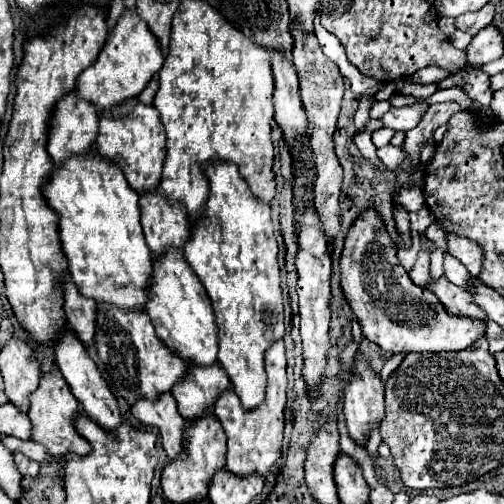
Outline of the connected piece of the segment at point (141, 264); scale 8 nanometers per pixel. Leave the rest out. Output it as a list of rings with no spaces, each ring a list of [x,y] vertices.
[[[90,149],[82,155],[70,155],[62,165],[54,167],[42,195],[48,207],[58,213],[62,253],[78,291],[84,297],[122,309],[144,307],[152,259],[140,225],[138,193],[130,189],[122,171],[114,163],[106,163],[96,149]]]

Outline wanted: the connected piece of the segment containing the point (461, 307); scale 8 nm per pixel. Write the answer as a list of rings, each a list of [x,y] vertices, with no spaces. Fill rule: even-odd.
[[[442,277],[436,283],[430,283],[430,289],[438,295],[440,303],[446,307],[446,311],[450,311],[450,315],[462,315],[468,319],[486,321],[486,313],[474,303],[472,295],[468,291],[456,287],[448,279]]]

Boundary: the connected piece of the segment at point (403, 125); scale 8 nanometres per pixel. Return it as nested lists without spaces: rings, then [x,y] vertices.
[[[414,103],[414,105],[406,105],[406,107],[400,107],[400,109],[390,109],[382,121],[386,127],[394,129],[394,131],[408,131],[408,129],[414,129],[422,115],[426,113],[426,105],[424,103]]]

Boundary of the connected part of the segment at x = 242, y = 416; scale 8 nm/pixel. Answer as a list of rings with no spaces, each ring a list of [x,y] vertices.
[[[284,341],[272,343],[264,355],[264,369],[268,375],[268,385],[266,385],[266,399],[252,411],[244,411],[238,395],[234,393],[234,389],[226,389],[218,401],[214,403],[214,415],[220,419],[226,435],[228,435],[228,453],[226,453],[226,471],[238,475],[238,477],[246,477],[246,475],[262,475],[266,477],[270,467],[274,465],[274,461],[280,457],[280,449],[282,449],[282,429],[284,429],[284,405],[286,405],[286,357],[284,357]]]

